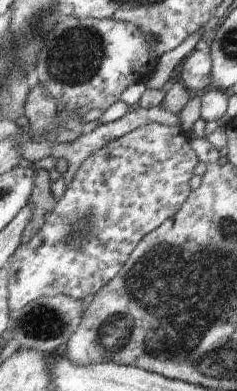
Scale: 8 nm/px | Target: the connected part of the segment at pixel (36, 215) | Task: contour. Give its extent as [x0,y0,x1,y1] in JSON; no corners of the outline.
[20,168,55,242]

